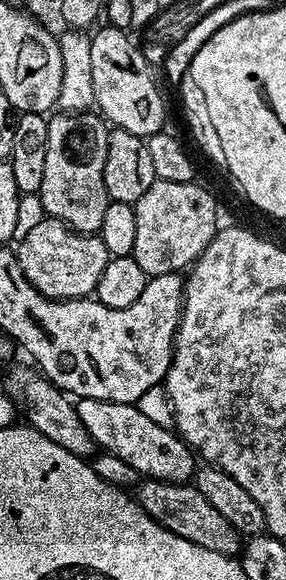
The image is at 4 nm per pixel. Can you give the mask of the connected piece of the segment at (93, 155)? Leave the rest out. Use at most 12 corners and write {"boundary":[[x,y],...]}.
{"boundary":[[48,117],[47,216],[99,234],[109,122]]}

